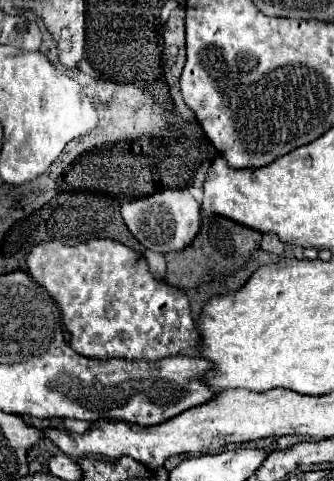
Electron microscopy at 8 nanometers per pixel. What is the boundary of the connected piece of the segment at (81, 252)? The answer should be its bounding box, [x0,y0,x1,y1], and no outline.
[26,240,198,362]

